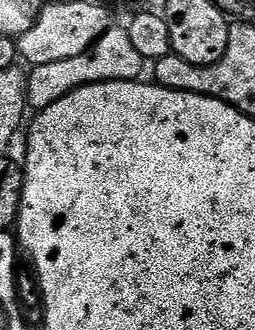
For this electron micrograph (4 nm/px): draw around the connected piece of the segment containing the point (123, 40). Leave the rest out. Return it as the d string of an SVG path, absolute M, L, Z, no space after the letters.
M112 26L107 32L101 34L83 54L79 54L75 58L66 58L32 67L26 77L26 107L31 110L48 108L53 106L53 102L65 98L65 94L69 94L81 86L100 84L101 82L137 80L144 75L143 68L145 68L145 61L141 58L141 54L137 54L137 49L133 47L126 27Z

